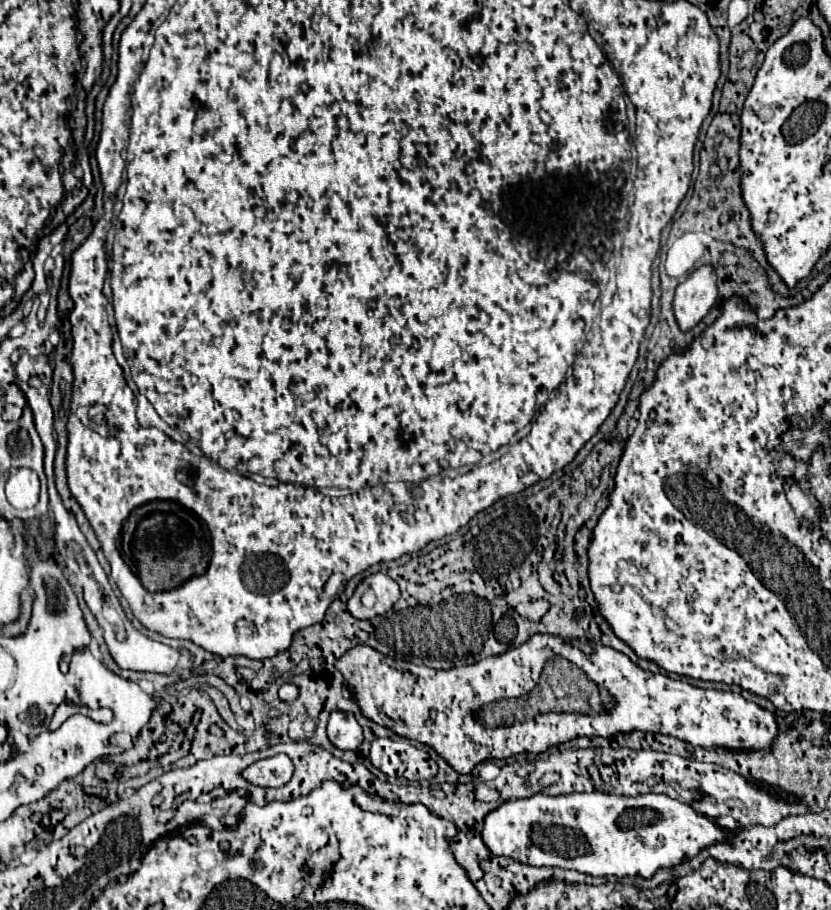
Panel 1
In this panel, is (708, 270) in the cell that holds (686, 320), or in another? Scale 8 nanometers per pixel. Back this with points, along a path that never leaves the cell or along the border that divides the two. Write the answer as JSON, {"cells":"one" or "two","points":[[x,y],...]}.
{"cells":"one","points":[[692,305]]}

